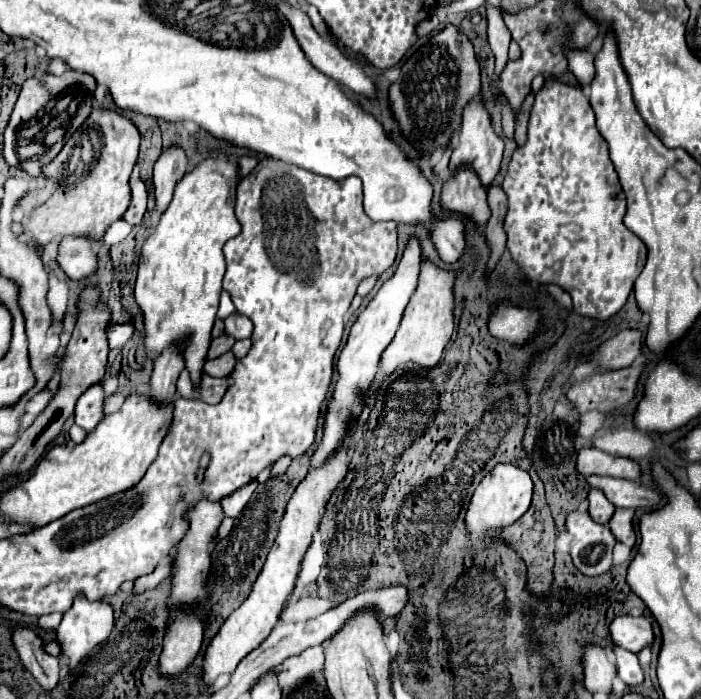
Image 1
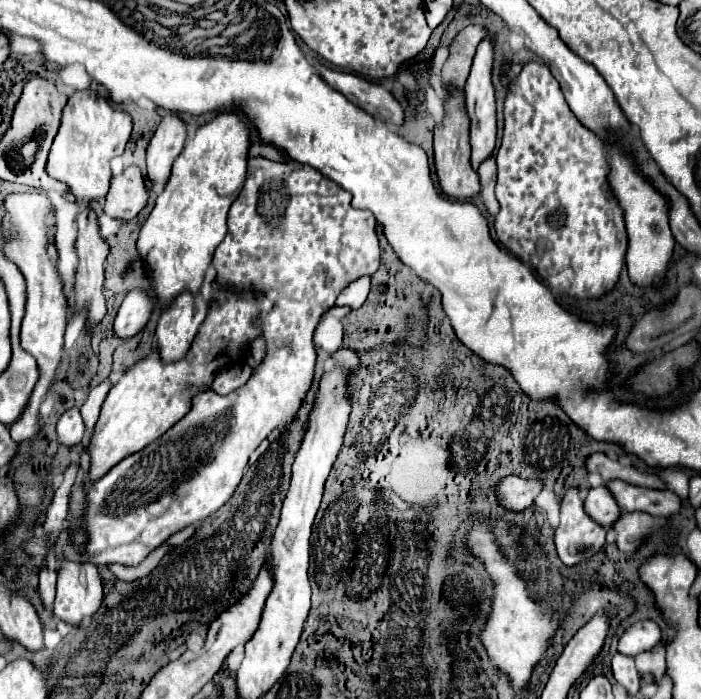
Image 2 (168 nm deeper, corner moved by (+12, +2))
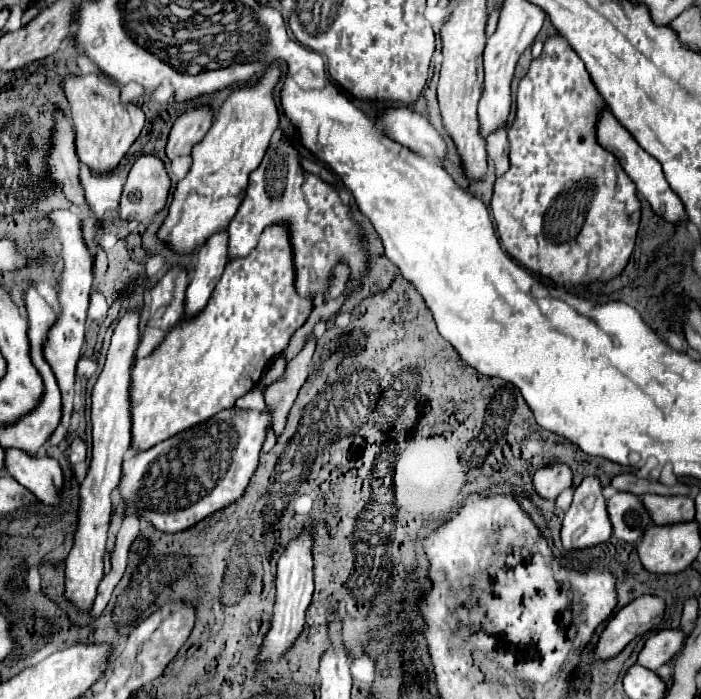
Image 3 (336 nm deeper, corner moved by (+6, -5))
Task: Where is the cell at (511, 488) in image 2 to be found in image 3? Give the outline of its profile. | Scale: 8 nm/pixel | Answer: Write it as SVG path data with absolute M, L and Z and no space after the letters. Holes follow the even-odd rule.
M566 464L540 468L534 474L534 490L544 500L554 500L562 490L572 486L572 472Z

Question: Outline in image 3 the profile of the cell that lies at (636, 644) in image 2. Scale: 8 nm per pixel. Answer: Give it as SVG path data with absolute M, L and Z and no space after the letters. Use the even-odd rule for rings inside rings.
M660 630L646 640L644 648L638 654L638 664L656 670L662 664L668 664L676 656L676 652L680 652L682 642L684 642L682 630Z

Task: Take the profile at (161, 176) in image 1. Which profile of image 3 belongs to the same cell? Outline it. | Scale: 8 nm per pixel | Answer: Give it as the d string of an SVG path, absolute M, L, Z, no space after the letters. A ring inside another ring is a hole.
M190 108L186 110L172 126L166 144L168 160L178 156L188 156L198 144L212 124L212 110L210 108Z

